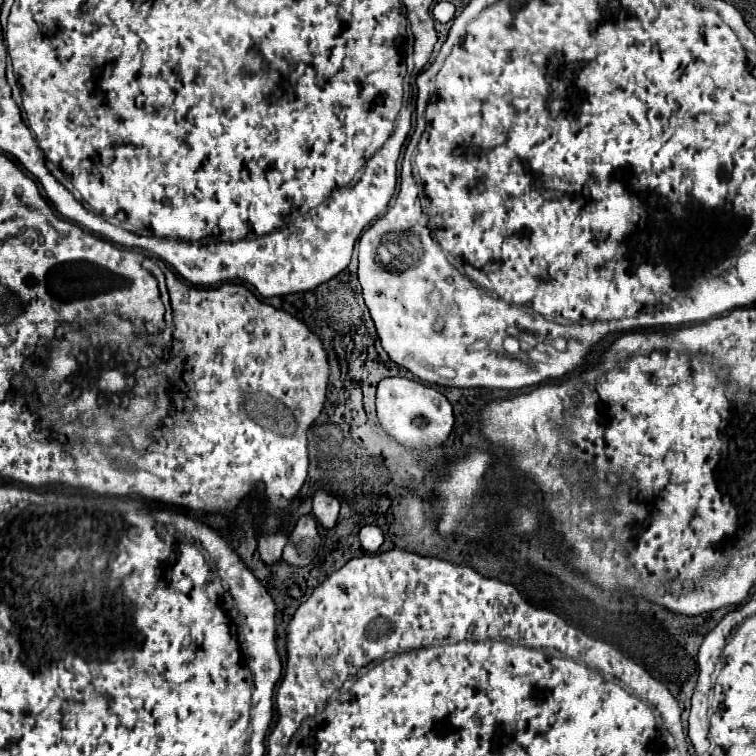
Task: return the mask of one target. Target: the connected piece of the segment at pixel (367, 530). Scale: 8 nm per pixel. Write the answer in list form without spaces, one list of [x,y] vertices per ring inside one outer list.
[[[365,525],[359,531],[359,539],[361,539],[361,547],[369,553],[379,551],[381,543],[383,543],[383,531],[377,525]]]

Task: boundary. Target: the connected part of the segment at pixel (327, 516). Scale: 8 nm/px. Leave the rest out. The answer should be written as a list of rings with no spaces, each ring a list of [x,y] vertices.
[[[315,491],[313,495],[313,515],[325,529],[333,529],[339,515],[339,501],[327,491]]]

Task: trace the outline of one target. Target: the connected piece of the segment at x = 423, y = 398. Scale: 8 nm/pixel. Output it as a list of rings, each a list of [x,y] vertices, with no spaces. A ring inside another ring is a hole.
[[[387,377],[377,387],[377,419],[383,431],[407,449],[433,449],[447,441],[453,427],[451,403],[437,389],[407,377]]]

